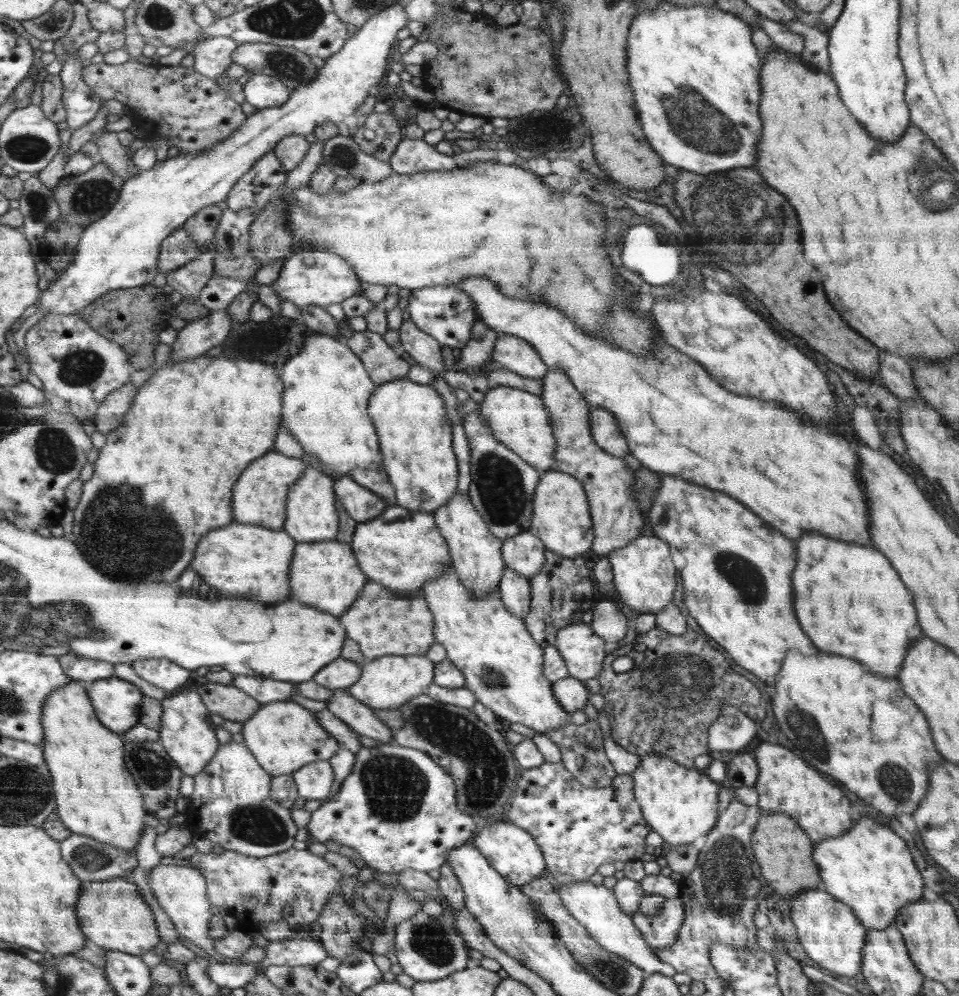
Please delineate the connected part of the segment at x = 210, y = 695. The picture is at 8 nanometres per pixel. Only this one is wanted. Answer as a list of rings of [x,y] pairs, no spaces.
[[[210,681],[210,684],[204,684],[200,690],[206,706],[209,706],[214,714],[219,714],[228,720],[246,722],[262,705],[234,684]]]

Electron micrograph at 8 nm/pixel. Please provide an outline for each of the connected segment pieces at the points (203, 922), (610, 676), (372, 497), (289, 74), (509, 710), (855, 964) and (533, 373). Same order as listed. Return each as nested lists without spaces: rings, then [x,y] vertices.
[[[160,864],[152,870],[150,875],[151,888],[156,899],[159,900],[163,910],[170,915],[181,934],[192,940],[198,947],[203,948],[216,960],[222,963],[230,963],[233,958],[218,953],[217,941],[210,935],[214,916],[212,914],[213,902],[209,896],[209,880],[202,870],[196,867]]]
[[[658,627],[651,628],[646,633],[637,633],[632,642],[610,652],[612,662],[620,656],[632,658],[632,669],[618,673],[612,669],[612,664],[606,662],[606,670],[602,670],[602,674],[598,673],[596,680],[600,683],[600,694],[605,700],[604,711],[610,721],[612,739],[624,750],[640,758],[648,754],[660,754],[692,770],[697,756],[710,755],[708,728],[720,716],[722,706],[734,706],[757,722],[761,722],[766,716],[767,703],[758,687],[748,678],[736,673],[732,668],[732,660],[726,656],[724,650],[720,652],[710,644],[705,635],[690,628],[678,634]]]
[[[349,476],[340,477],[337,484],[333,485],[333,490],[336,491],[338,500],[348,516],[358,523],[364,523],[364,520],[372,521],[388,507],[384,498],[354,482]]]
[[[264,42],[240,43],[234,54],[234,62],[250,72],[282,80],[292,91],[301,84],[309,84],[319,73],[311,62],[311,56],[305,52]]]
[[[448,567],[442,575],[428,581],[426,588],[420,592],[426,594],[425,600],[430,602],[429,606],[433,611],[434,634],[438,644],[442,644],[446,649],[446,659],[459,668],[465,676],[464,687],[476,695],[478,703],[494,711],[496,716],[509,720],[511,723],[525,724],[540,734],[571,722],[571,715],[554,698],[553,684],[545,676],[544,648],[529,633],[525,619],[506,609],[500,591],[492,590],[476,599],[470,590],[462,585],[456,569]]]
[[[814,888],[800,892],[792,899],[789,908],[800,944],[814,962],[842,977],[851,978],[861,971],[862,949],[866,946],[869,930],[850,906],[822,888]]]
[[[500,335],[496,339],[493,350],[493,359],[506,370],[532,378],[543,380],[549,372],[546,363],[542,362],[541,355],[529,342],[511,335]]]

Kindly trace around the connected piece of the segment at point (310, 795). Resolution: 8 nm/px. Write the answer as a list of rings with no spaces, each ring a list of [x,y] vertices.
[[[328,761],[312,762],[291,774],[297,785],[297,794],[306,800],[321,800],[329,797],[336,777]]]

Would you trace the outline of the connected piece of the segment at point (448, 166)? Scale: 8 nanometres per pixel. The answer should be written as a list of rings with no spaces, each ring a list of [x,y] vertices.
[[[403,138],[388,159],[394,173],[418,174],[418,172],[434,172],[434,170],[456,170],[461,168],[453,155],[443,154],[435,145],[423,139]]]

